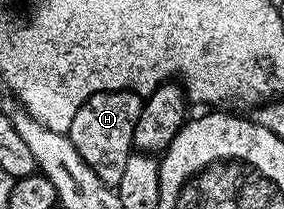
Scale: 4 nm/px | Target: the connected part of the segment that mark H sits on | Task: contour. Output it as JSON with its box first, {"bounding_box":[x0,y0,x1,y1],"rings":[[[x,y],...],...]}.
{"bounding_box":[67,89,143,186],"rings":[[[112,89],[106,93],[96,93],[75,111],[75,119],[71,119],[71,127],[67,135],[83,155],[83,163],[103,179],[103,183],[116,186],[119,179],[123,179],[123,170],[127,167],[127,159],[135,152],[133,148],[133,136],[135,135],[135,123],[139,119],[139,111],[143,104],[140,93],[134,93],[132,89]]]}

